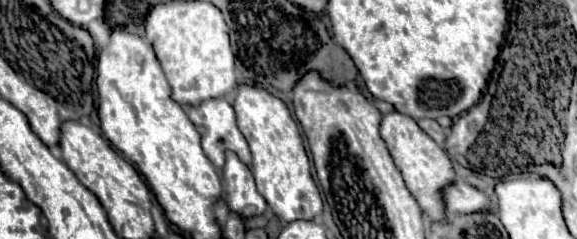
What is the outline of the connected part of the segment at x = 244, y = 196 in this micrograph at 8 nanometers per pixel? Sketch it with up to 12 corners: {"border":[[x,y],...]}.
{"border":[[228,154],[224,202],[242,218],[266,212],[252,172]]}

